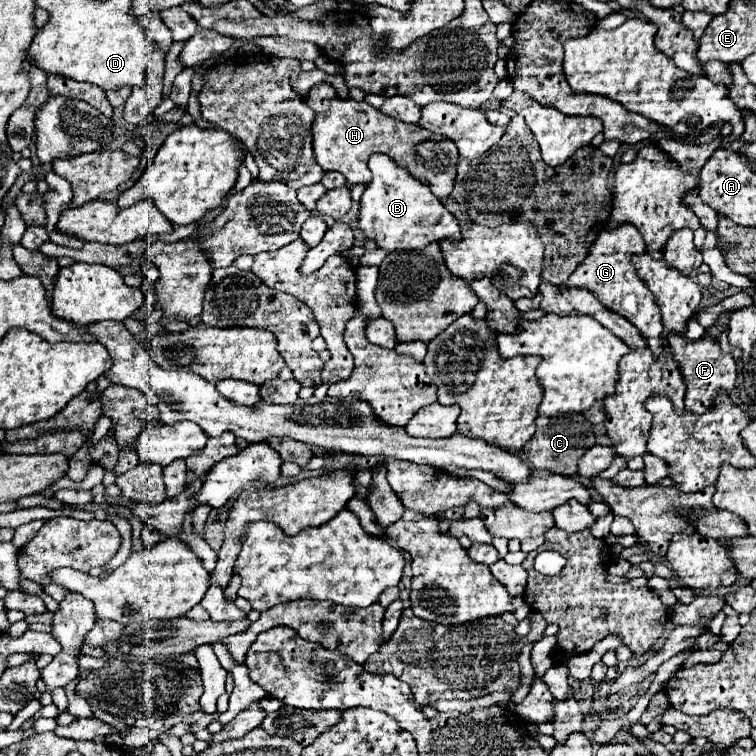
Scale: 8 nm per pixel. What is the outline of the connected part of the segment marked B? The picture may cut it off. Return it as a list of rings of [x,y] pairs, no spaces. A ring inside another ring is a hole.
[[[373,154],[369,158],[369,170],[373,178],[359,200],[357,218],[357,224],[365,232],[367,240],[373,240],[387,252],[409,252],[423,250],[431,242],[445,238],[453,238],[453,242],[461,238],[457,218],[439,202],[437,196],[433,196],[425,184],[409,176],[407,170],[401,170],[401,166],[397,166],[385,154]]]

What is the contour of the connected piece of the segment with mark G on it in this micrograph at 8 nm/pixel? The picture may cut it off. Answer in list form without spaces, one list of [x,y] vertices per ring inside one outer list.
[[[619,226],[619,228],[613,228],[613,230],[601,230],[599,236],[595,238],[587,258],[571,274],[567,286],[585,288],[585,290],[593,292],[603,306],[607,306],[609,310],[627,318],[641,332],[641,336],[647,340],[647,346],[651,348],[655,358],[659,358],[659,354],[663,352],[661,312],[659,312],[659,306],[655,304],[653,294],[637,278],[635,268],[631,264],[633,254],[645,252],[643,244],[645,244],[643,236],[639,234],[639,230],[635,226]]]

